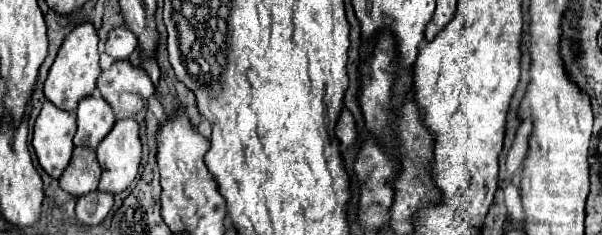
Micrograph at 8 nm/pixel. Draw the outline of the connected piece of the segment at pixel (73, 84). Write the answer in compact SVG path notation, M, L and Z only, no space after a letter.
M91 23L77 25L65 37L65 41L63 41L59 53L57 53L57 59L55 59L55 63L49 69L47 81L45 81L43 93L45 93L47 101L51 101L55 107L59 107L63 111L73 113L77 109L79 101L85 99L85 97L89 97L93 93L97 77L101 75L97 43L99 43L99 37L97 37L97 31L95 31L95 27Z

